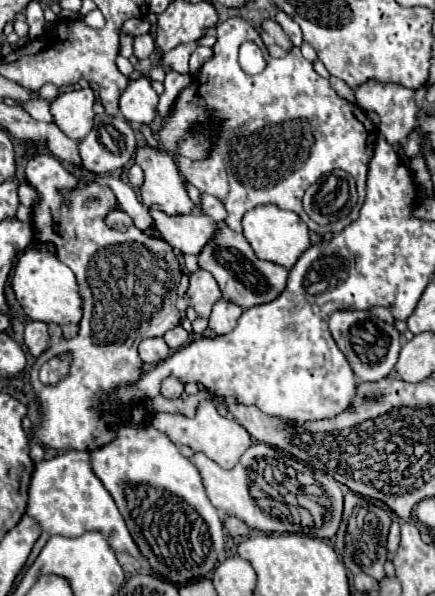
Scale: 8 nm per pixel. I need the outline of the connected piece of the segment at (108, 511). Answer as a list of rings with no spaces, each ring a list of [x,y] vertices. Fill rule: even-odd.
[[[68,451],[64,455],[52,457],[48,461],[36,463],[32,479],[30,479],[30,489],[28,489],[28,513],[34,519],[38,519],[38,523],[42,525],[42,535],[34,545],[26,567],[34,563],[34,559],[46,545],[48,537],[52,537],[52,535],[80,537],[86,531],[98,531],[98,533],[106,535],[106,541],[110,543],[110,547],[114,547],[116,553],[122,551],[136,559],[142,559],[142,553],[138,551],[138,545],[134,543],[132,535],[128,533],[128,527],[126,527],[114,499],[104,489],[100,479],[92,473],[88,451]]]

